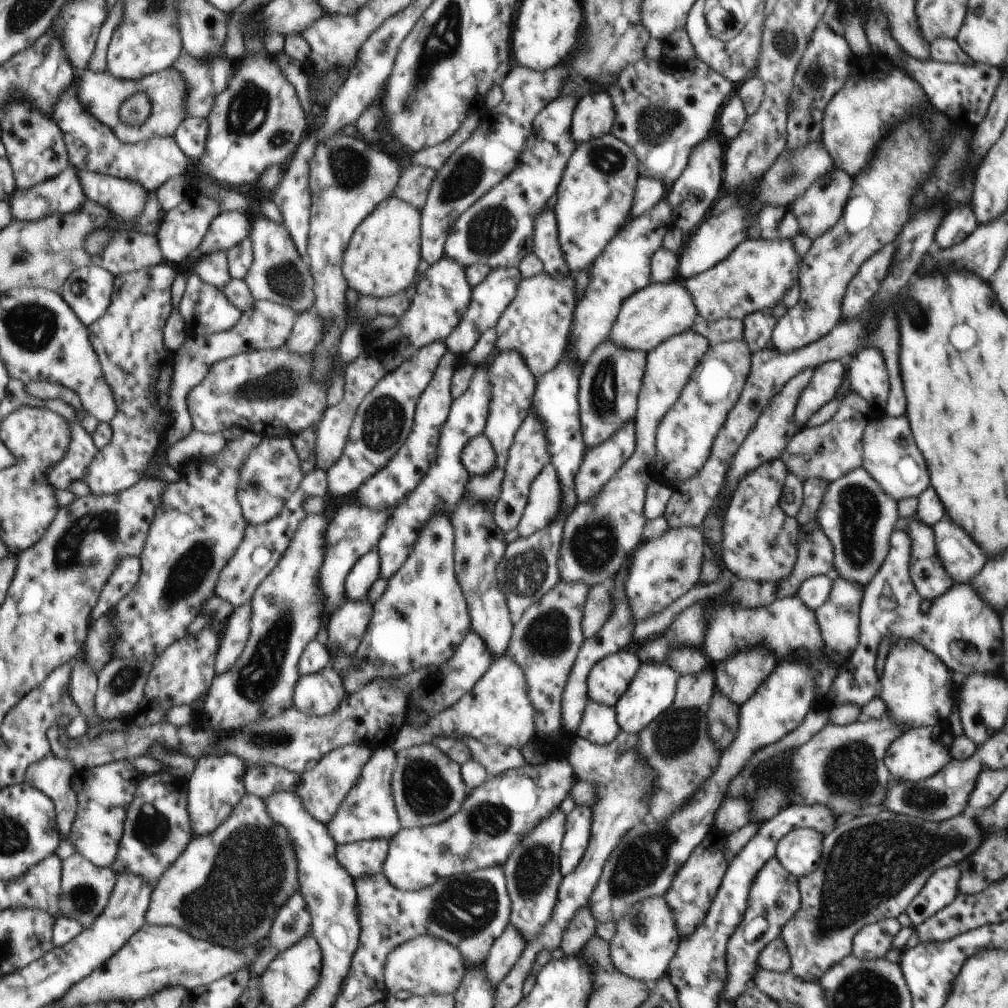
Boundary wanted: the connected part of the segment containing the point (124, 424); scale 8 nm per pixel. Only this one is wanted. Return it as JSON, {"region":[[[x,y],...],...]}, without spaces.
{"region":[[[166,262],[141,271],[115,275],[110,306],[101,319],[87,327],[90,344],[100,361],[104,378],[109,382],[117,400],[117,414],[109,422],[112,428],[110,442],[97,452],[94,462],[90,464],[84,476],[84,482],[90,486],[94,495],[118,494],[144,479],[156,448],[164,441],[166,432],[172,424],[169,389],[173,382],[174,352],[164,346],[162,328],[172,312],[170,286],[174,278],[176,272]]]}

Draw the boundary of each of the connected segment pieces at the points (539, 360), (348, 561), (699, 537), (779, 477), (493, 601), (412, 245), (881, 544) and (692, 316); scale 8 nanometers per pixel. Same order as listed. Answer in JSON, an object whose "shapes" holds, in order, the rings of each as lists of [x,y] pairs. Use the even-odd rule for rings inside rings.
{"shapes":[[[[546,272],[522,279],[516,290],[516,296],[510,306],[500,316],[495,329],[497,332],[497,350],[515,350],[533,373],[536,380],[545,372],[550,372],[562,360],[569,338],[576,297],[575,273],[562,278],[548,276]]],[[[344,504],[336,512],[336,516],[328,524],[326,540],[326,554],[324,554],[324,564],[318,572],[318,586],[322,588],[322,602],[324,602],[324,617],[327,618],[346,600],[344,594],[344,584],[346,576],[352,567],[366,554],[377,548],[377,544],[386,530],[386,522],[392,514],[392,508],[388,510],[370,510],[362,504]]],[[[690,526],[668,528],[662,536],[643,539],[633,551],[628,580],[624,584],[626,600],[630,604],[634,622],[640,622],[648,616],[662,612],[699,583],[705,551],[703,529]]],[[[780,459],[748,472],[736,486],[724,514],[723,566],[740,580],[780,582],[790,576],[797,558],[799,522],[780,508],[787,470]]],[[[463,495],[452,512],[451,524],[454,530],[454,562],[456,580],[462,589],[471,630],[474,631],[486,643],[493,660],[498,656],[504,656],[513,633],[510,609],[506,597],[500,592],[496,568],[502,560],[507,543],[504,540],[505,532],[498,528],[494,522],[493,512],[488,512],[482,502],[476,502],[474,498]]],[[[398,197],[383,200],[354,230],[348,248],[344,251],[341,269],[349,288],[362,296],[390,298],[404,293],[416,279],[421,261],[421,211]]],[[[863,467],[829,482],[817,520],[833,546],[833,575],[864,590],[890,552],[890,536],[898,517],[897,500],[882,491]]],[[[680,282],[650,283],[622,302],[608,340],[620,348],[650,352],[672,336],[691,330],[699,316],[694,300]]]]}

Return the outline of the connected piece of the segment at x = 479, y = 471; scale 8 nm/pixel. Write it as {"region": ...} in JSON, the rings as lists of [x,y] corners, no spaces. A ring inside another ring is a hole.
{"region":[[[484,433],[478,434],[464,446],[460,460],[471,476],[484,476],[492,472],[496,466],[496,455],[492,442],[486,438]]]}

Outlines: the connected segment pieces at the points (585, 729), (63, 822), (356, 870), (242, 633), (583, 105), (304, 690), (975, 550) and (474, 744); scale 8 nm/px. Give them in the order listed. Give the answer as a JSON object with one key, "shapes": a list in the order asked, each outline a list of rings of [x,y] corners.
{"shapes":[[[[589,699],[575,736],[595,745],[605,745],[610,744],[620,731],[615,708]]],[[[48,754],[30,766],[25,775],[24,782],[46,793],[56,805],[57,828],[61,840],[69,840],[70,826],[73,826],[72,822],[77,818],[76,794],[70,784],[72,774],[72,762]]],[[[384,838],[337,844],[336,860],[353,879],[372,876],[382,873],[388,849],[389,841]]],[[[250,602],[233,609],[222,633],[221,650],[218,651],[217,660],[218,674],[228,672],[230,666],[234,666],[240,654],[244,652],[250,636],[250,618],[252,618]]],[[[605,90],[590,93],[580,99],[570,124],[570,136],[577,144],[600,138],[614,126],[614,100]]],[[[328,664],[320,672],[300,675],[294,686],[293,707],[310,716],[334,712],[347,692],[340,674]]],[[[944,518],[933,526],[938,556],[954,582],[970,582],[988,562],[966,530]]],[[[462,737],[459,740],[464,742],[469,757],[486,768],[489,778],[500,776],[507,770],[516,770],[527,764],[517,748],[504,745],[486,746],[470,737]]]]}

